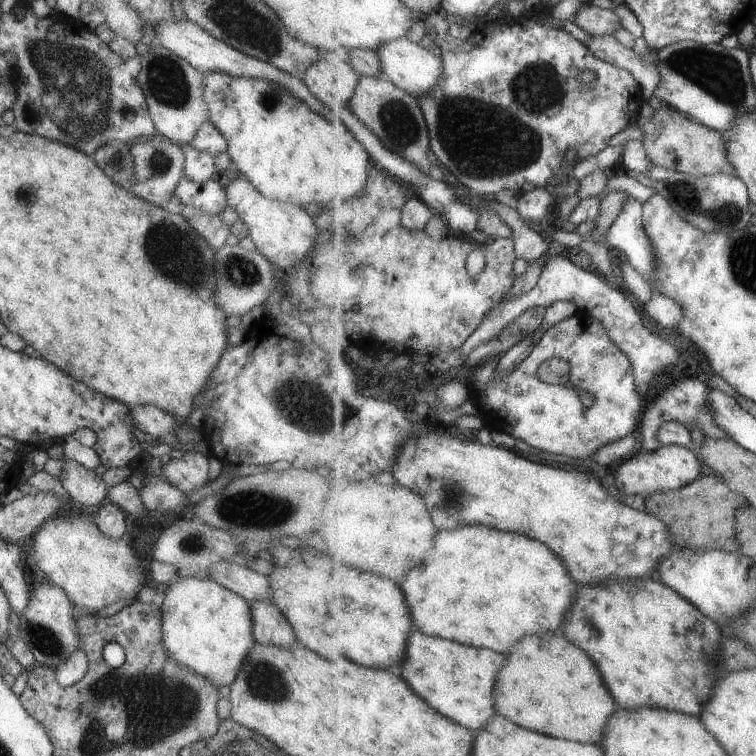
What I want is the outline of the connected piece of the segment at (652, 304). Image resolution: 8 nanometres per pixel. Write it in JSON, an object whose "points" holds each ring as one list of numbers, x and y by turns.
{"points":[[654,293,654,296,645,305,646,315,658,325,672,328,678,332,684,318,684,307,680,301,667,297,662,293]]}

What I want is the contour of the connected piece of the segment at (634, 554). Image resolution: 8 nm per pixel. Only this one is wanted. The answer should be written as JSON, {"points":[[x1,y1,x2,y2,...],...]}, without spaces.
{"points":[[443,427,437,433,410,439,393,464,393,473,402,486,411,488,425,498,440,530,458,528,466,522,478,522,502,530,522,532,530,538,542,540,558,556,562,556,570,568,570,574,580,584,600,584,612,578,649,579,655,575,662,559,681,548,673,540,666,521,648,510,640,511,623,504,604,488,602,480,594,474,536,464,534,460,520,458,512,450,482,444,475,437,471,440,454,438]]}

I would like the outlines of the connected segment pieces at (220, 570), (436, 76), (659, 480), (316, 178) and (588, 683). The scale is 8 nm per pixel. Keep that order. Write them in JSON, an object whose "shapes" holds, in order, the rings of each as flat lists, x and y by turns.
{"shapes":[[[225,560,212,564,209,572,210,578,248,602,262,599,271,601,269,598,271,588,266,575]],[[399,38,384,43,379,50,385,77,394,81,400,88,422,98,431,93,436,85,440,86,445,76,445,58,438,52,430,52,422,48,420,44,415,44,408,38]],[[662,445,658,450,634,457,616,469,614,476,618,489,626,495,653,495,662,491,677,491,692,484,702,474,703,460,690,447,682,445]],[[210,71,203,74,202,90,209,121,226,139,226,153,235,163,237,173,244,175,266,198,298,206,310,204,316,209,330,200,354,198,366,188,374,158,344,122,336,124,328,120,282,85,262,77,235,77,230,73]],[[548,632,538,636,528,634,510,654,512,658,497,680,498,714,542,734,602,744,606,724,618,710,618,704,588,652,572,644,566,636]]]}

